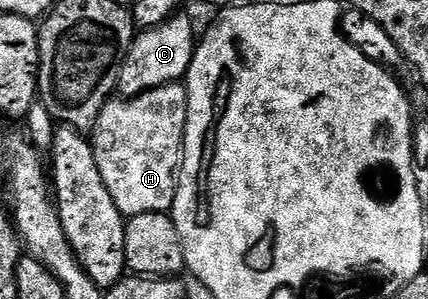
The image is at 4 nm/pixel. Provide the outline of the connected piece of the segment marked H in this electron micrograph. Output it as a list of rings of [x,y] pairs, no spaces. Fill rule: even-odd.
[[[185,83],[165,84],[133,98],[110,100],[94,120],[92,143],[96,166],[112,202],[123,217],[169,213],[178,189],[182,143],[186,137],[188,94]]]

